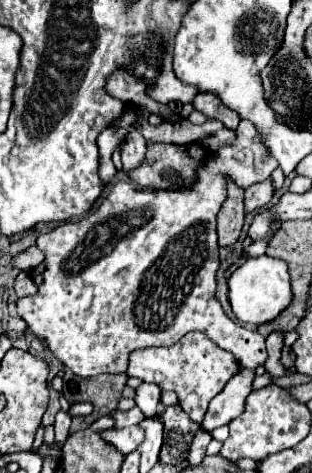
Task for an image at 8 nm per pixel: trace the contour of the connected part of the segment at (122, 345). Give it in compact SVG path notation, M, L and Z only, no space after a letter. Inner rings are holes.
M246 119L240 121L240 125L236 127L236 139L228 145L222 145L212 157L206 159L206 163L202 167L198 167L198 173L196 173L196 181L186 187L186 189L178 189L178 191L170 191L170 189L160 189L160 191L136 191L130 183L124 183L124 181L118 181L118 183L112 183L110 187L110 193L106 195L104 203L90 215L82 217L80 221L74 221L74 223L64 223L56 229L52 229L50 233L42 233L38 235L38 241L36 245L46 253L46 259L30 271L34 283L38 285L38 293L34 297L22 297L18 299L18 315L28 323L28 329L44 339L48 343L48 349L70 369L74 371L78 377L94 377L94 375L102 375L102 373L126 373L126 361L128 361L128 355L134 351L134 349L140 349L140 347L170 347L174 345L176 341L180 341L186 333L190 331L202 331L206 333L216 345L224 347L226 351L232 351L234 357L240 361L240 365L244 365L246 369L256 369L260 365L264 365L268 353L266 353L266 345L264 345L264 337L258 335L258 331L248 331L240 325L236 325L234 321L230 321L226 317L226 313L222 311L222 305L218 303L216 299L216 271L220 267L220 259L218 259L218 245L216 245L216 215L222 207L222 203L226 201L226 181L232 179L240 189L246 189L254 183L260 183L264 179L270 177L270 173L278 167L278 161L272 157L270 149L266 147L260 131Z

